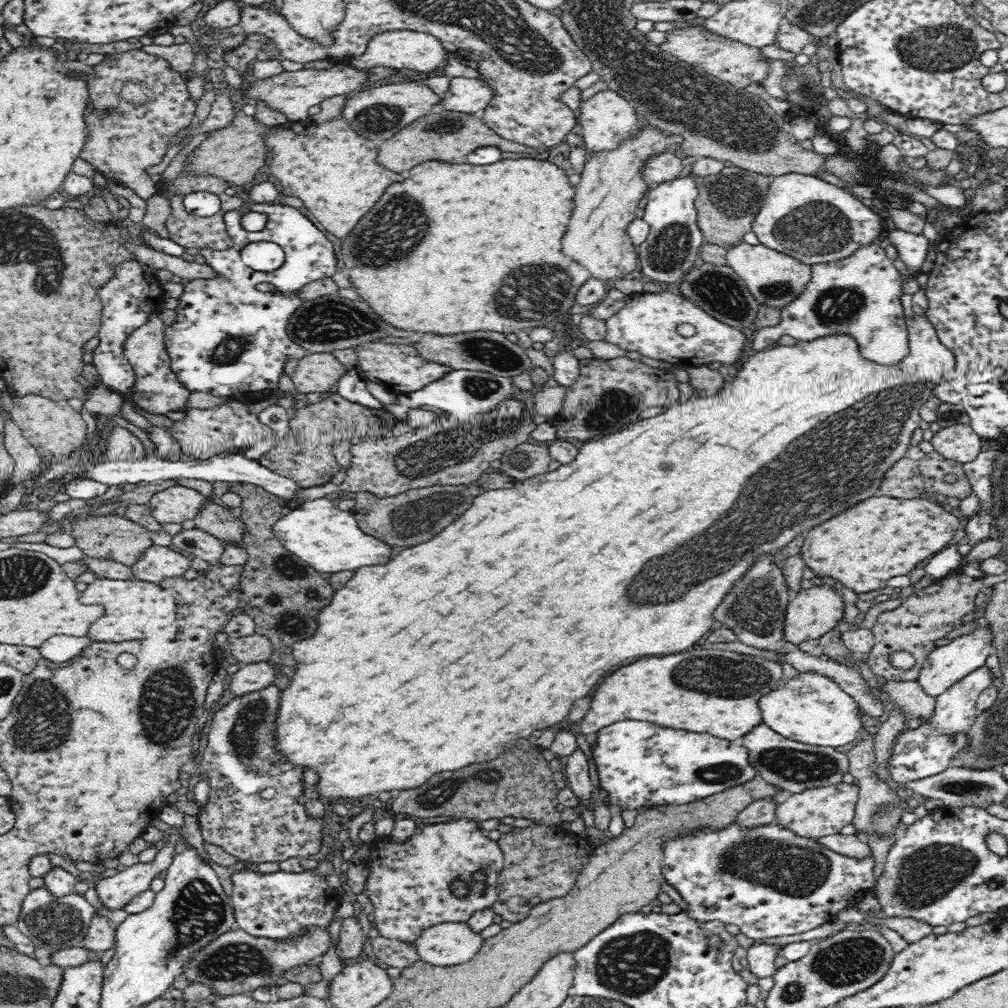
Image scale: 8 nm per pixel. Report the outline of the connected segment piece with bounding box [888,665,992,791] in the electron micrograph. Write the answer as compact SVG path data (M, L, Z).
M984 665L977 668L935 698L934 712L925 723L916 730L908 729L897 736L888 766L893 785L904 791L905 782L934 776L948 768L950 760L960 750L960 747L954 744L954 738L972 724L972 718L978 715L976 710L978 695L990 685L992 673L988 667Z

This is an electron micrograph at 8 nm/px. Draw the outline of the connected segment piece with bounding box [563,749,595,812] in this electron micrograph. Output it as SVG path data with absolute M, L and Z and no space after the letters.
M581 749L574 750L570 756L567 756L563 772L566 775L567 784L582 801L584 808L593 812L595 808L594 803L592 803L594 788L592 780L590 780L588 756Z

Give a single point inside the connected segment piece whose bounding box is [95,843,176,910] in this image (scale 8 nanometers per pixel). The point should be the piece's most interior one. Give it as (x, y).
(114, 893)

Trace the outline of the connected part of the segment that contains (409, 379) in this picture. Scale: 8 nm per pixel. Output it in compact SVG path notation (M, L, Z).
M398 341L396 344L382 342L366 342L356 346L358 357L357 370L367 381L374 381L385 385L392 393L404 394L421 390L428 383L444 377L453 369L444 364L425 360L412 345Z

